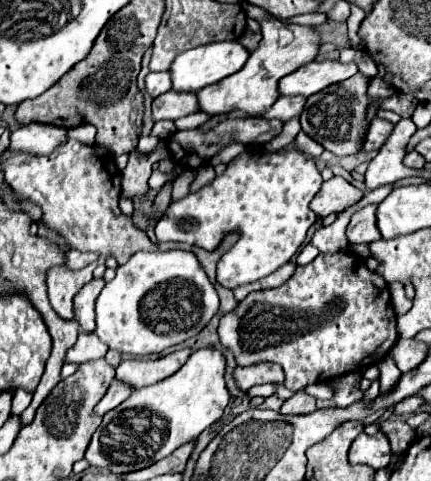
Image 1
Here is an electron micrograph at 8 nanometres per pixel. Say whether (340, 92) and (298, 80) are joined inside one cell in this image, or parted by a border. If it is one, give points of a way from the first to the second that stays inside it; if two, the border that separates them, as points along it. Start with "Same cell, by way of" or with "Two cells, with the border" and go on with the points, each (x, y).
Two cells, with the border (306, 98), (322, 91), (325, 87), (329, 87), (329, 85), (340, 83), (358, 72)

